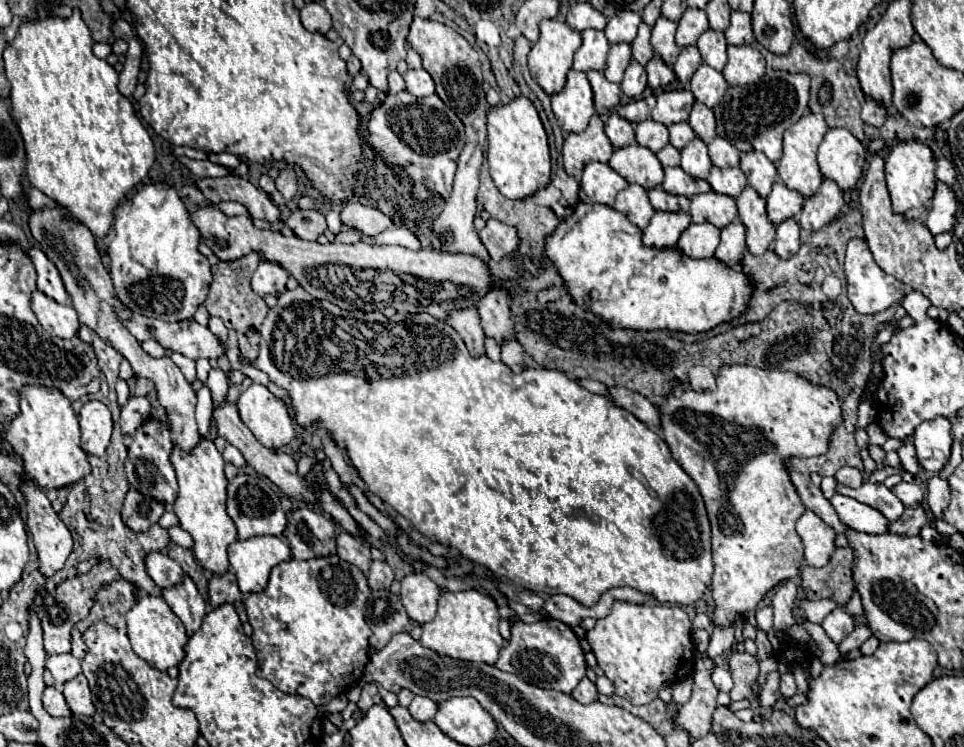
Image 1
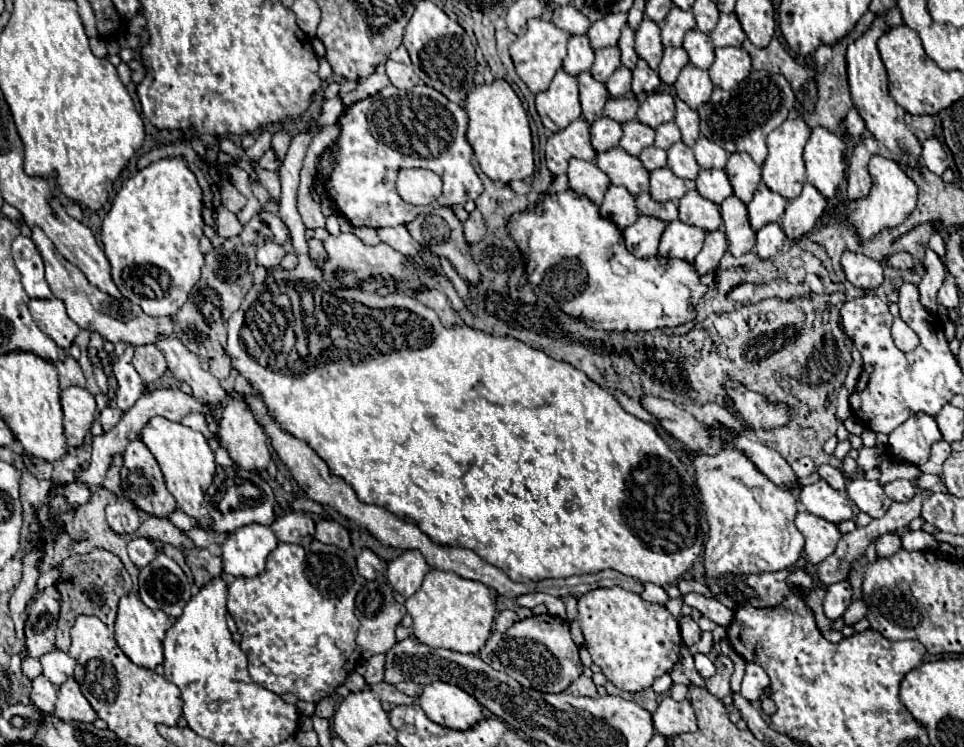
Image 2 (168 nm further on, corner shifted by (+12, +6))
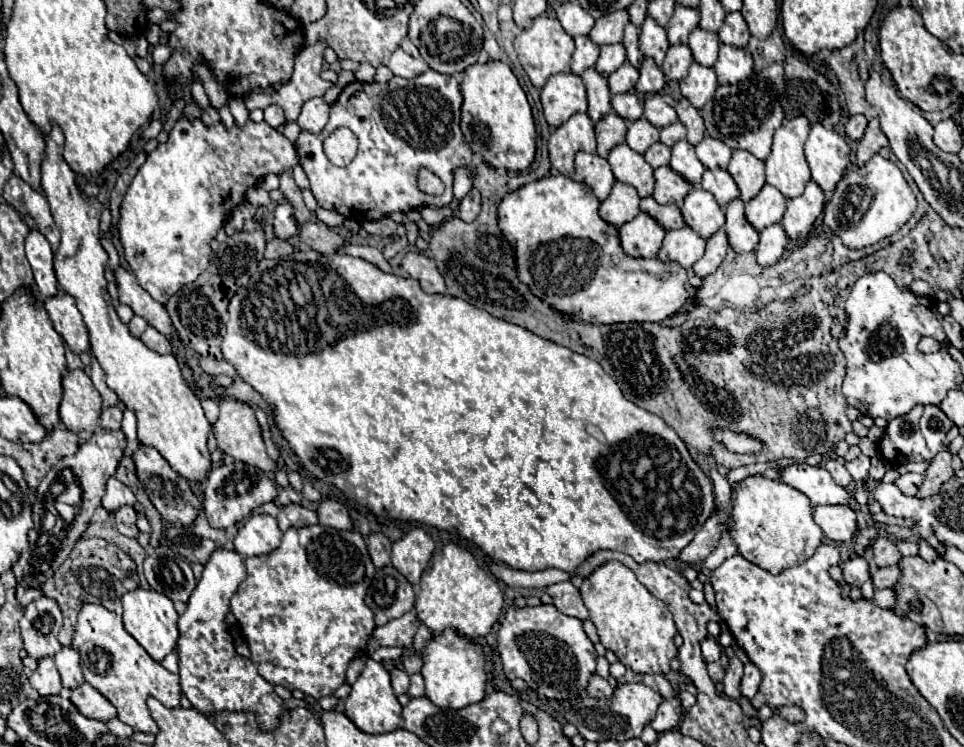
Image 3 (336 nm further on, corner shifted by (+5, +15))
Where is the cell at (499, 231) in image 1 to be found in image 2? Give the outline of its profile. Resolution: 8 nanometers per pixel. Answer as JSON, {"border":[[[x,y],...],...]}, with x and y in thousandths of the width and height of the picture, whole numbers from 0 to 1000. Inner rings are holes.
{"border":[[[492,280],[481,296],[481,317],[485,325],[498,323],[498,317],[502,317],[502,293],[496,280]]]}

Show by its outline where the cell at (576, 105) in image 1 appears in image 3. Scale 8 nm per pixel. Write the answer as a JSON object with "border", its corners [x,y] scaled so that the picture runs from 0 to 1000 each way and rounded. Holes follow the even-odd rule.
{"border":[[[574,99],[561,120],[563,153],[570,169],[582,169],[599,150],[609,150],[607,112],[603,102],[596,99]]]}

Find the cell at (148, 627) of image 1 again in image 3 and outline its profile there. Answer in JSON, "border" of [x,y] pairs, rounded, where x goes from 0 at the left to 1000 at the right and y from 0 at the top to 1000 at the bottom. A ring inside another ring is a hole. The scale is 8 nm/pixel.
{"border":[[[140,787],[128,798],[128,835],[130,843],[152,870],[152,876],[167,886],[175,873],[182,870],[184,865],[184,817],[182,809],[171,798],[161,790],[148,790]]]}

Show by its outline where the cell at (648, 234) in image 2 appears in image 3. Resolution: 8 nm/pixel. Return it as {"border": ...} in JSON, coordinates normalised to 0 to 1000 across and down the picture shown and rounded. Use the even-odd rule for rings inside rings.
{"border":[[[665,284],[661,292],[642,305],[646,335],[659,345],[682,345],[688,316],[690,305],[671,284]]]}

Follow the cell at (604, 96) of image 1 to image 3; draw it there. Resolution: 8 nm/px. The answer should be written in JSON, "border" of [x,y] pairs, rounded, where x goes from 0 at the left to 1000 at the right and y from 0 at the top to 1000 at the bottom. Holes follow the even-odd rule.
{"border":[[[609,91],[603,99],[607,118],[609,118],[609,134],[611,134],[611,155],[613,161],[623,161],[630,150],[634,150],[634,120],[630,112],[630,104],[623,102],[617,91]]]}

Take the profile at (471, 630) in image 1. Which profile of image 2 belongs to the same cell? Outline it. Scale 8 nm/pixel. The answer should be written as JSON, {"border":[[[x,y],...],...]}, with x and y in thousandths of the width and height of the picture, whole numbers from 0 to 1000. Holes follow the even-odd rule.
{"border":[[[456,762],[442,767],[438,786],[425,802],[421,802],[421,815],[429,831],[427,847],[438,861],[490,877],[502,866],[515,826],[515,810],[502,780],[481,775],[473,767],[463,767]]]}

